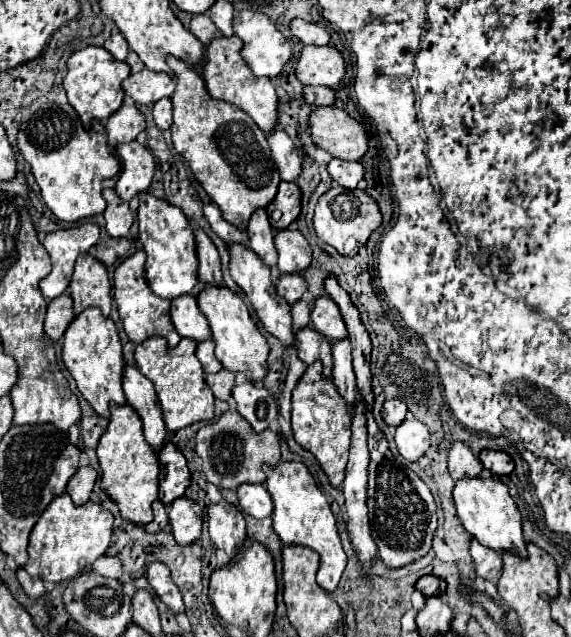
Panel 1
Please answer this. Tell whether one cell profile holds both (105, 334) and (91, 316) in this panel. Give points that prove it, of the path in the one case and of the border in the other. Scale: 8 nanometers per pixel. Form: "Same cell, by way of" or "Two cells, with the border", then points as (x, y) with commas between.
Same cell, by way of (94, 327)

